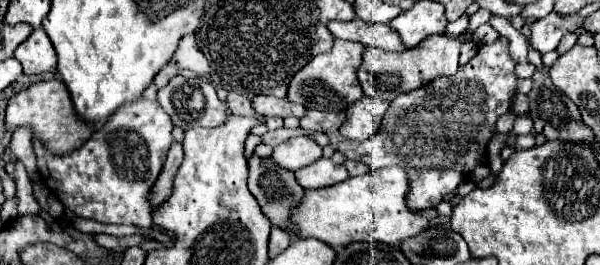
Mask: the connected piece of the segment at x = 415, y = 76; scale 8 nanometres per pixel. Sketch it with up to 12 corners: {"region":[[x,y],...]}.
{"region":[[429,36],[403,52],[365,48],[357,78],[393,100],[453,76],[461,38]]}

